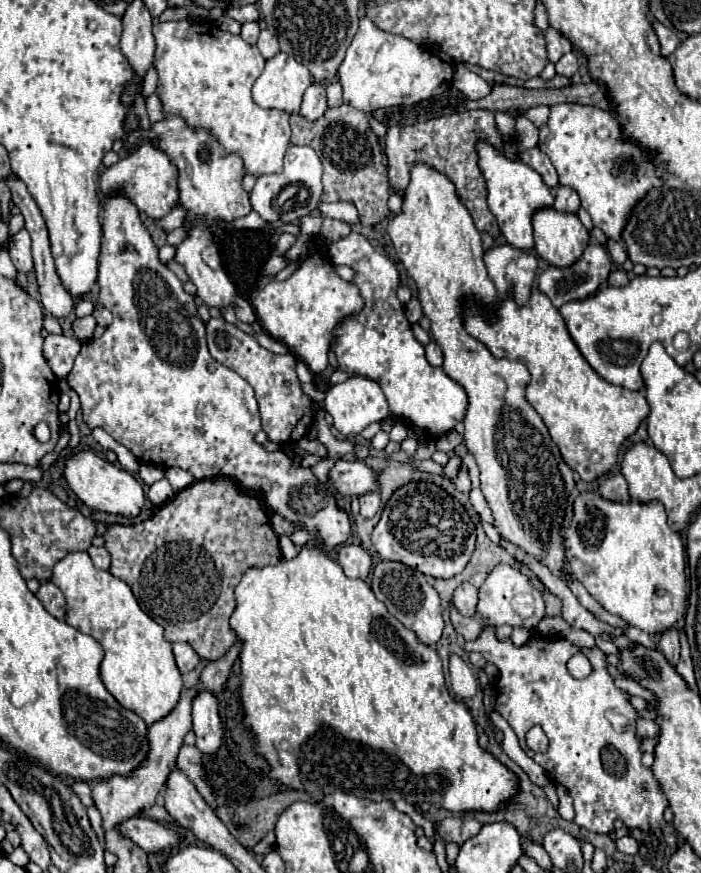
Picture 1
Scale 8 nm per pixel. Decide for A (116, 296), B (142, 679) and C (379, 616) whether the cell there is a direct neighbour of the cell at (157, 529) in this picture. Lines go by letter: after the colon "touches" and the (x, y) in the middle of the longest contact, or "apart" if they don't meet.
A: touches (234, 482)
B: touches (141, 607)
C: touches (235, 598)

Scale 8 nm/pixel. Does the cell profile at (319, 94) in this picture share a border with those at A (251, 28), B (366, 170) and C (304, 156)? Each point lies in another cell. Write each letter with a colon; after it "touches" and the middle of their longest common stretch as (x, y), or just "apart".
A: apart
B: touches (316, 119)
C: apart

